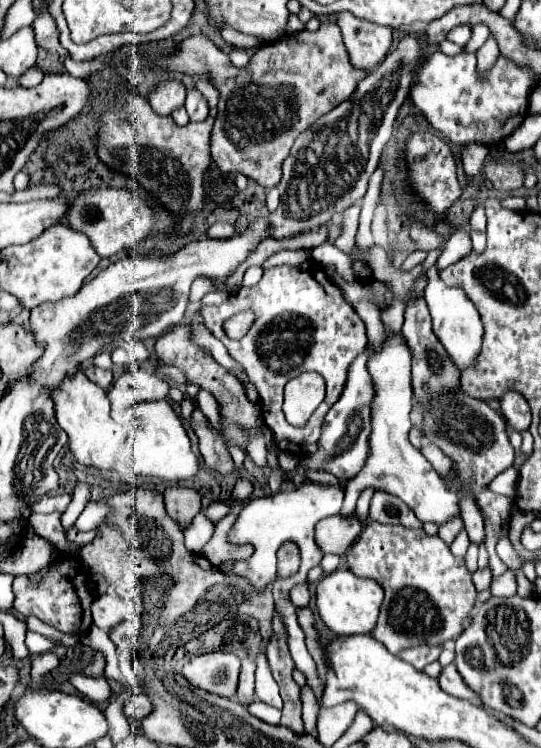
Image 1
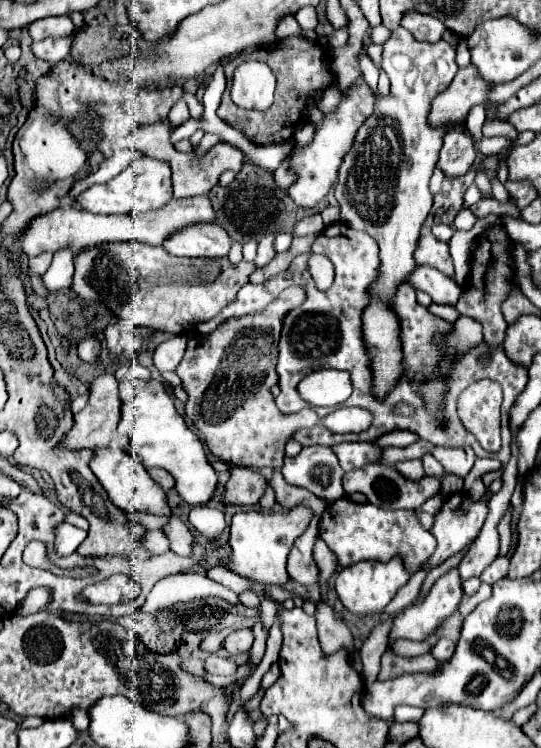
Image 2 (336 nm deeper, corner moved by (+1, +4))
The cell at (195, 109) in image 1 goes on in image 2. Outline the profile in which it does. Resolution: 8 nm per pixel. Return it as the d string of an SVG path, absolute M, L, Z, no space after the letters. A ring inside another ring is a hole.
M142 156L130 166L112 178L106 184L96 184L84 190L78 196L78 204L94 214L132 214L132 212L150 212L160 210L172 198L172 180L170 180L170 166L160 160L152 160Z

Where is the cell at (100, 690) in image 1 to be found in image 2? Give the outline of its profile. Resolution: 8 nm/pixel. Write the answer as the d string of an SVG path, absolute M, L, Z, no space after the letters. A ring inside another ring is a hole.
M72 710L72 714L70 714L68 718L74 722L74 726L76 726L80 732L88 732L88 726L90 726L90 716L88 716L88 712L84 712L84 710Z

